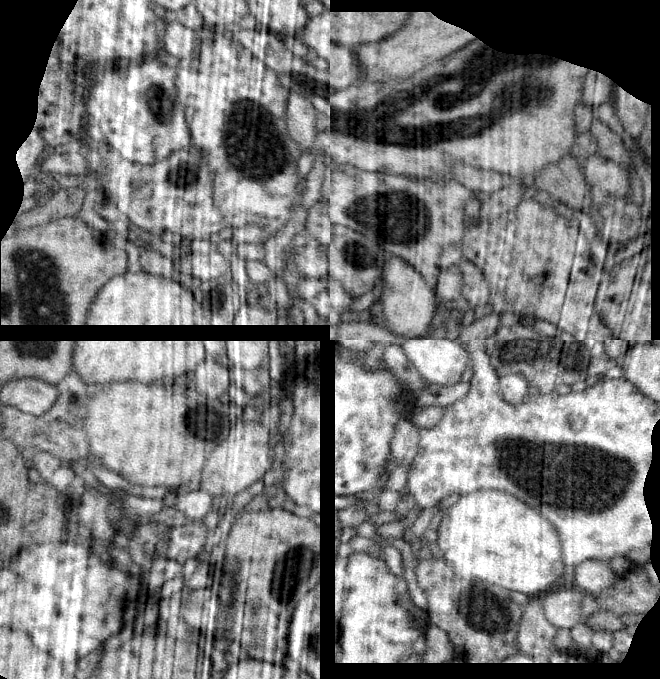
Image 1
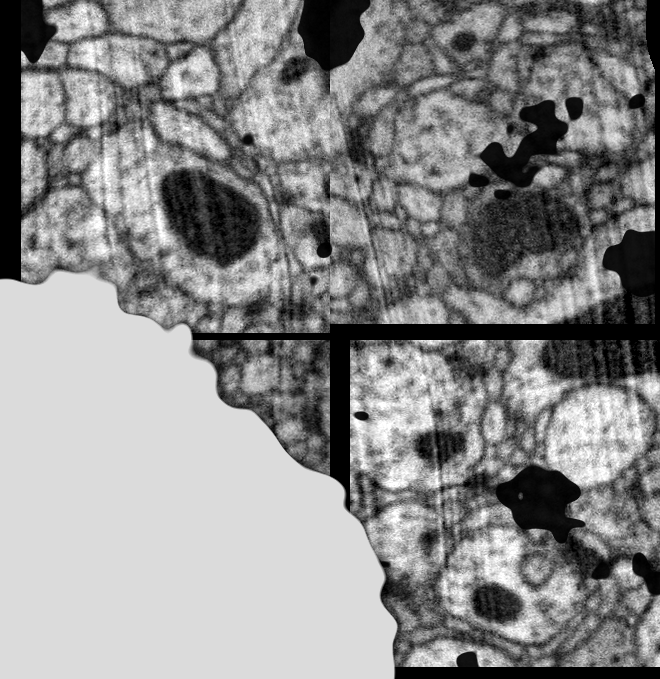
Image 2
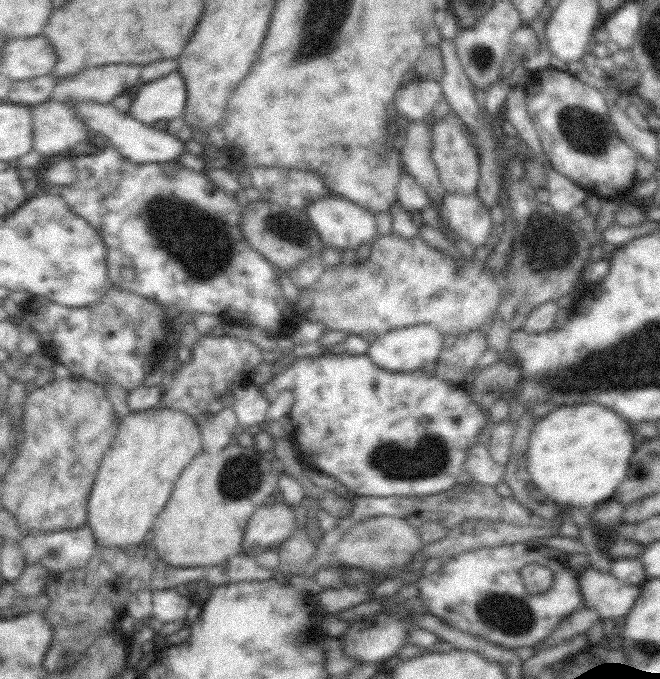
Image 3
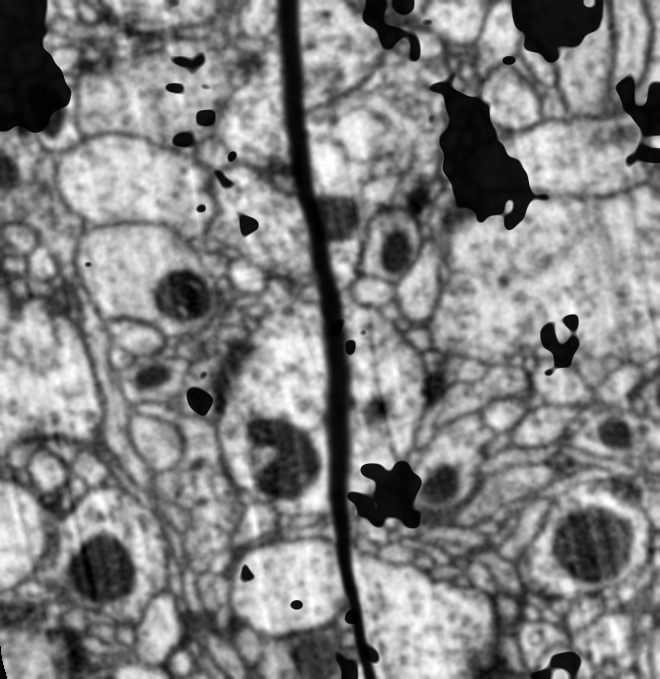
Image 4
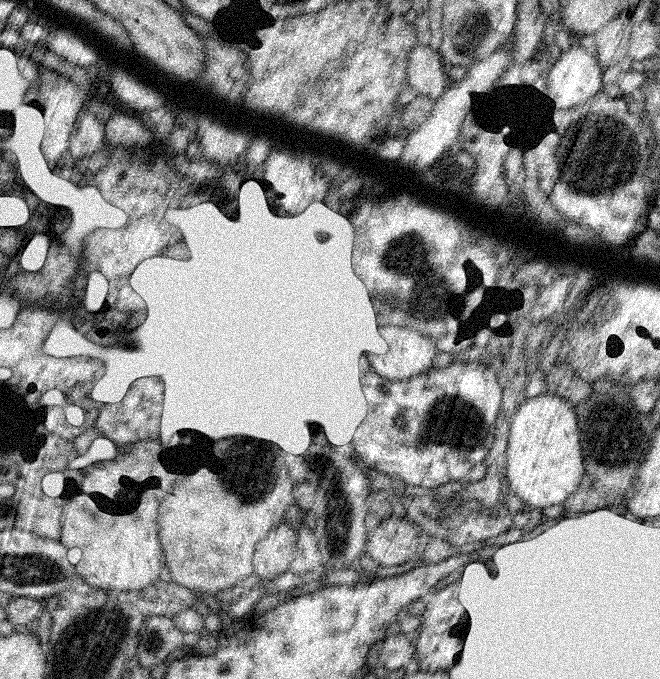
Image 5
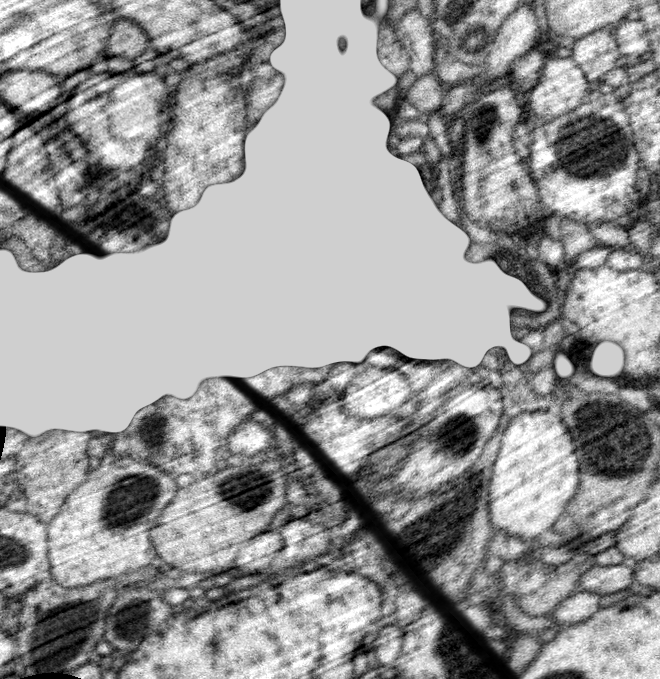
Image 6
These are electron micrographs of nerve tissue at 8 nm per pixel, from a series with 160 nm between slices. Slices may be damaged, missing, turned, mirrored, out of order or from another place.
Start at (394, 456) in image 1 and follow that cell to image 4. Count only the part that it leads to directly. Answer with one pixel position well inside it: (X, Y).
(258, 521)

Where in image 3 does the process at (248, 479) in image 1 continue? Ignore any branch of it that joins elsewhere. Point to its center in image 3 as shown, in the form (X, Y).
(272, 523)

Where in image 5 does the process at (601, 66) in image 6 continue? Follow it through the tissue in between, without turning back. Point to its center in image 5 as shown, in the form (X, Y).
(611, 43)

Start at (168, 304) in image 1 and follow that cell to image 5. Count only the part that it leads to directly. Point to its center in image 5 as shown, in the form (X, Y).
(111, 535)

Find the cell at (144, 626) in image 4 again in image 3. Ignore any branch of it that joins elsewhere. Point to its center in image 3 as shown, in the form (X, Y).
(599, 589)

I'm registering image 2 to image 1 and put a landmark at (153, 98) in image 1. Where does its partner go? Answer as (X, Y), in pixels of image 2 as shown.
(71, 229)

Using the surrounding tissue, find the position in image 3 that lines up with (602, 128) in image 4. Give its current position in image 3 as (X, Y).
(196, 24)

